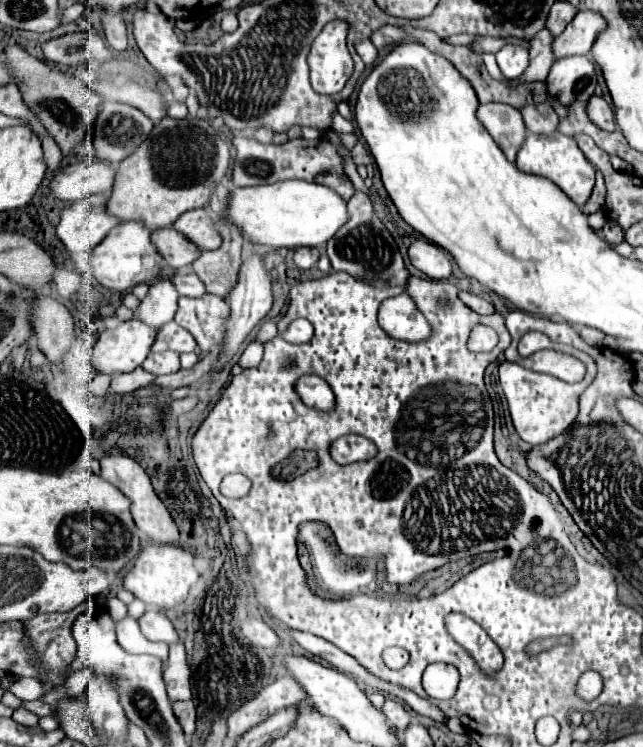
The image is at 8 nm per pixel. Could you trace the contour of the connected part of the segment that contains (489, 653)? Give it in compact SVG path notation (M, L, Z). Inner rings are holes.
M448 614L446 616L448 634L476 660L480 670L488 676L496 674L504 666L504 656L492 638L468 616Z

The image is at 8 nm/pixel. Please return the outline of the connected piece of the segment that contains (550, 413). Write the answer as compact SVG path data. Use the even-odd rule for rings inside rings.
M526 332L520 338L520 344L518 344L520 356L530 356L538 350L556 350L556 352L576 356L578 360L582 360L586 364L586 376L584 376L582 384L566 384L566 382L562 382L562 380L558 380L550 374L540 374L540 372L534 372L534 370L526 370L520 364L514 364L514 362L508 362L508 360L504 360L500 364L500 386L502 386L504 396L508 400L508 408L510 408L514 428L516 428L518 436L532 446L546 444L548 440L566 432L576 422L578 398L590 386L590 382L594 380L594 374L596 374L594 360L588 354L584 354L580 350L574 350L572 346L550 342L550 338L546 338L546 334L542 334L542 332Z

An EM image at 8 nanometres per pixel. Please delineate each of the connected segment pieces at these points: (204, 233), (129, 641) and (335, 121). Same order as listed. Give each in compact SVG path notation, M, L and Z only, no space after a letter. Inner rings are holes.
M206 208L184 212L176 222L174 230L186 234L186 238L194 240L194 244L202 246L202 250L216 250L222 244L222 236L214 226L212 216Z
M130 616L116 622L116 638L128 654L154 654L162 658L162 662L166 662L168 658L168 646L164 642L150 642L148 638L144 638L138 620Z
M334 112L332 116L334 116L334 118L332 118L332 130L340 132L340 134L346 134L346 132L354 132L354 126L352 126L352 122L344 120L344 118L342 118L338 112Z

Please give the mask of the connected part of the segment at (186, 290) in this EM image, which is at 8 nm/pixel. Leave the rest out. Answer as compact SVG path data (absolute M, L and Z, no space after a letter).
M176 274L172 278L172 284L176 286L176 290L178 290L180 296L198 298L198 296L202 296L206 292L204 284L200 282L200 278L196 274Z

